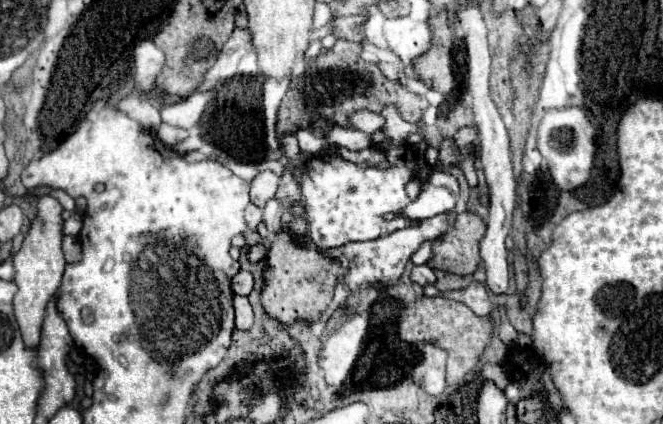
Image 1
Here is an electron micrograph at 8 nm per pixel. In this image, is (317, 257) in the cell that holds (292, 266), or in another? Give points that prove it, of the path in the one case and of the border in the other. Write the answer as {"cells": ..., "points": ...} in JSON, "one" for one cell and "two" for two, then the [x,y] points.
{"cells":"one","points":[[305,266]]}

